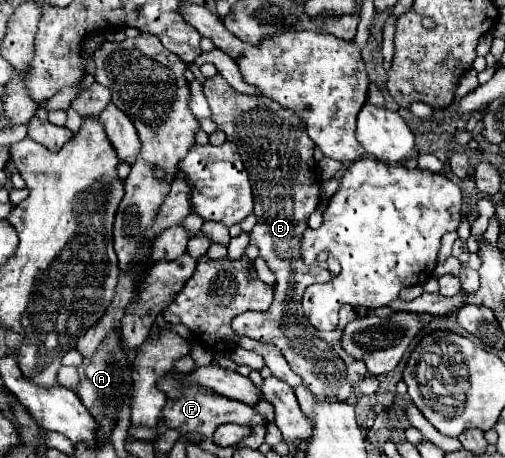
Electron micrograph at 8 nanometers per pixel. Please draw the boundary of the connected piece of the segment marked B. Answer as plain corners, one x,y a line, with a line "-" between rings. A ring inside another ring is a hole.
206,82
204,90
206,90
206,100
210,104
210,110
212,110
212,120
216,122
218,130
222,130
226,134
226,140
234,142
238,146
238,152
242,156
242,162
244,162
250,182
252,182
254,214
256,214
258,222
250,232
250,244
256,244
260,248
260,256
266,260
268,268
276,276
274,300
270,304
270,310
238,314
232,322
232,330
238,336
248,336
258,342
264,342
264,344
270,342
270,344
278,346
278,350
282,352
282,356
286,358
290,368
302,376
302,380
306,382
306,386
312,390
312,394
316,398
328,398
328,400
338,400
338,402
348,400
350,392
352,392
352,384
366,376
364,362
346,358
346,352
340,346
344,326
356,318
354,308
352,306
342,308
340,324
334,332
320,332
318,328
310,326
310,322
306,322
306,316
302,314
304,290
314,282
328,282
332,278
332,274
328,270
316,270
316,266
306,266
306,262
302,262
302,252
300,252
302,234
308,228
308,216
316,210
316,206
320,202
320,176
316,172
316,162
312,156
314,142
306,134
302,120
292,110
278,106
278,102
272,102
266,96
238,94
228,82

